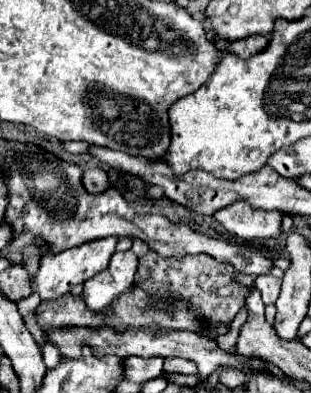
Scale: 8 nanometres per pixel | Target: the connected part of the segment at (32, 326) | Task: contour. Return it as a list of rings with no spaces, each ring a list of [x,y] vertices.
[[[32,292],[30,296],[17,303],[17,308],[25,322],[26,328],[32,334],[37,344],[43,347],[47,343],[47,338],[38,325],[37,317],[34,311],[40,302],[41,299],[39,295],[35,292]]]

